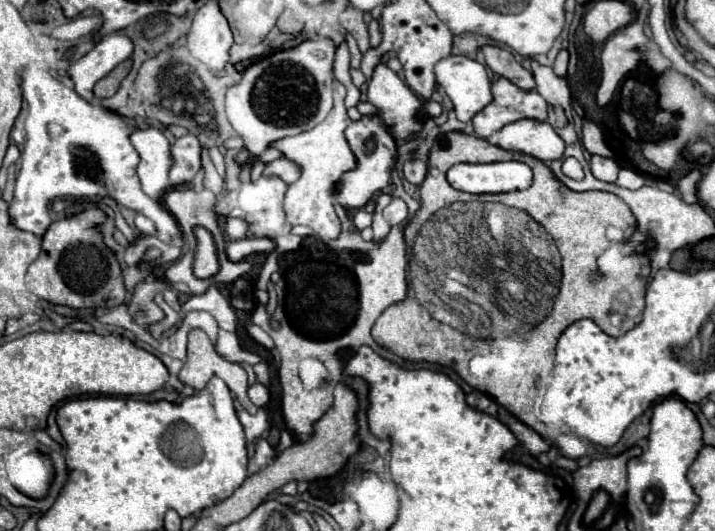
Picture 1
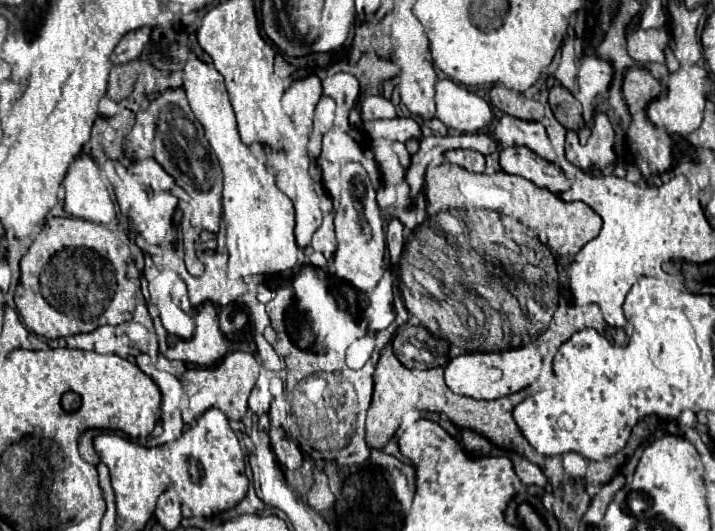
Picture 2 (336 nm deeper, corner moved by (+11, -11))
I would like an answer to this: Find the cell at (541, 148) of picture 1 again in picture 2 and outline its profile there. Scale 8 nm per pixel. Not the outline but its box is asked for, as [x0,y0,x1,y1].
[500,146,568,194]

